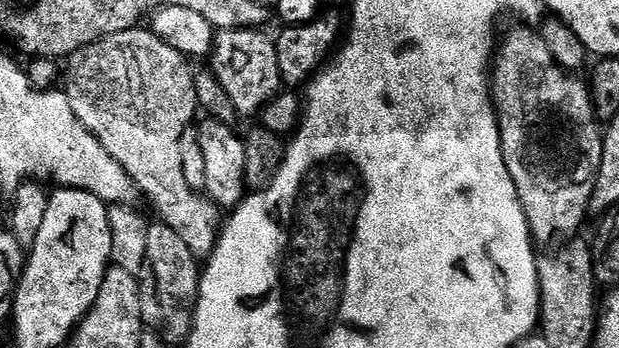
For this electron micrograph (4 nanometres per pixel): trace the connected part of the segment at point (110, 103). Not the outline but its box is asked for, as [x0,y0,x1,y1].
[66,29,222,260]

